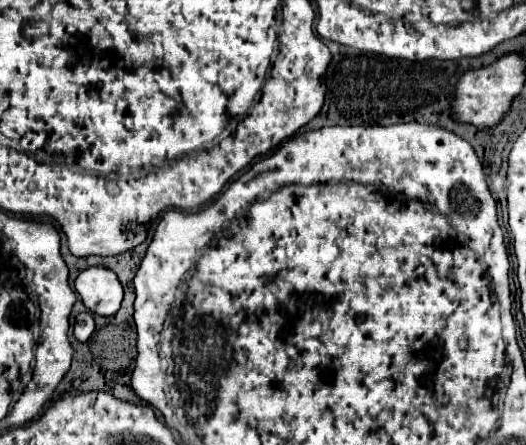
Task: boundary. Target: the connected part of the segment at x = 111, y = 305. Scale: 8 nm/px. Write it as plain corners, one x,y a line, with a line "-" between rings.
89,267
75,279
83,305
93,315
115,315
123,299
123,287
117,275
107,267

